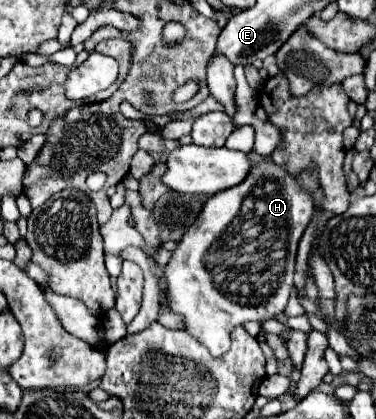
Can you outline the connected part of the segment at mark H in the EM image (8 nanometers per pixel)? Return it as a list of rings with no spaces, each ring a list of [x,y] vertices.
[[[249,154],[251,170],[245,182],[229,190],[221,190],[205,200],[205,208],[193,222],[191,230],[181,236],[181,242],[171,252],[165,274],[165,304],[185,322],[185,332],[197,338],[215,358],[225,354],[231,346],[231,330],[245,322],[263,322],[281,314],[287,306],[289,294],[295,288],[295,256],[299,240],[313,216],[313,190],[317,190],[317,170],[305,170],[301,178],[283,176],[281,166],[271,158]]]

